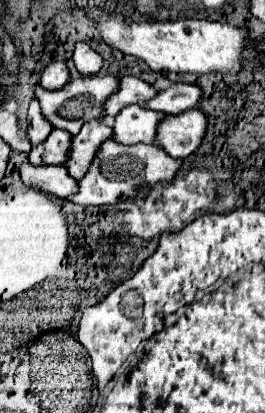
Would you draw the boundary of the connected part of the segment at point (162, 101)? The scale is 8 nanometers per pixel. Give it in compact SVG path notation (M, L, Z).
M172 84L168 90L160 90L160 94L152 100L148 100L144 106L154 110L154 108L172 108L172 112L166 114L182 114L180 110L174 108L198 108L202 102L202 88L196 84Z

